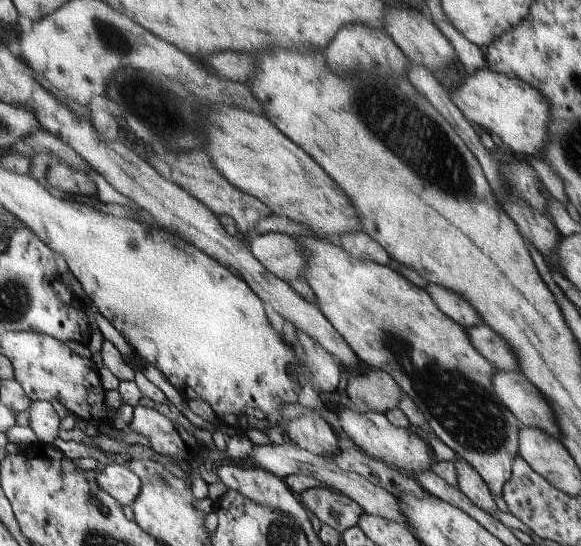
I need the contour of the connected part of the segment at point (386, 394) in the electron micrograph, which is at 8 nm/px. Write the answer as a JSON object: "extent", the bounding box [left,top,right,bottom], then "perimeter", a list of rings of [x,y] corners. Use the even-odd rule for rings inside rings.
{"extent":[347,369,405,415],"perimeter":[[[376,369],[368,374],[350,376],[347,394],[357,411],[363,413],[383,413],[385,415],[390,410],[400,406],[400,402],[403,400],[405,392],[395,378],[391,376],[391,373]]]}

